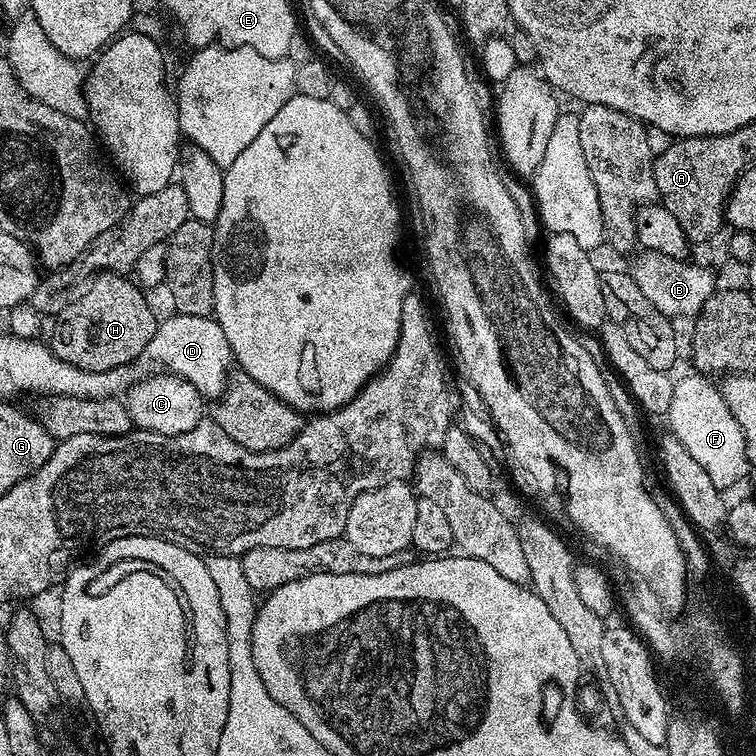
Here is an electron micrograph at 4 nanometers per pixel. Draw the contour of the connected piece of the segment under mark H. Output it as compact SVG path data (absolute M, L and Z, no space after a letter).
M110 271L91 277L84 290L68 303L55 321L56 329L50 339L52 352L62 358L62 362L91 372L114 370L114 366L137 360L150 338L154 338L158 323L158 316L152 313L140 285L127 275Z

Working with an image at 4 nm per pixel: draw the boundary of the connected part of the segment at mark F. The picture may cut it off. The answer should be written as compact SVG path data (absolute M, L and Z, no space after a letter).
M691 375L675 381L674 398L670 398L670 410L666 423L672 427L669 428L671 435L676 436L678 442L682 442L682 446L686 446L686 450L690 450L690 455L702 465L702 470L710 474L710 482L714 482L714 486L718 489L729 490L728 488L734 487L750 471L746 438L742 434L742 426L738 426L738 418L734 418L734 414L730 412L730 406L726 406L726 398L722 398L719 387L715 383L712 385L707 375Z

